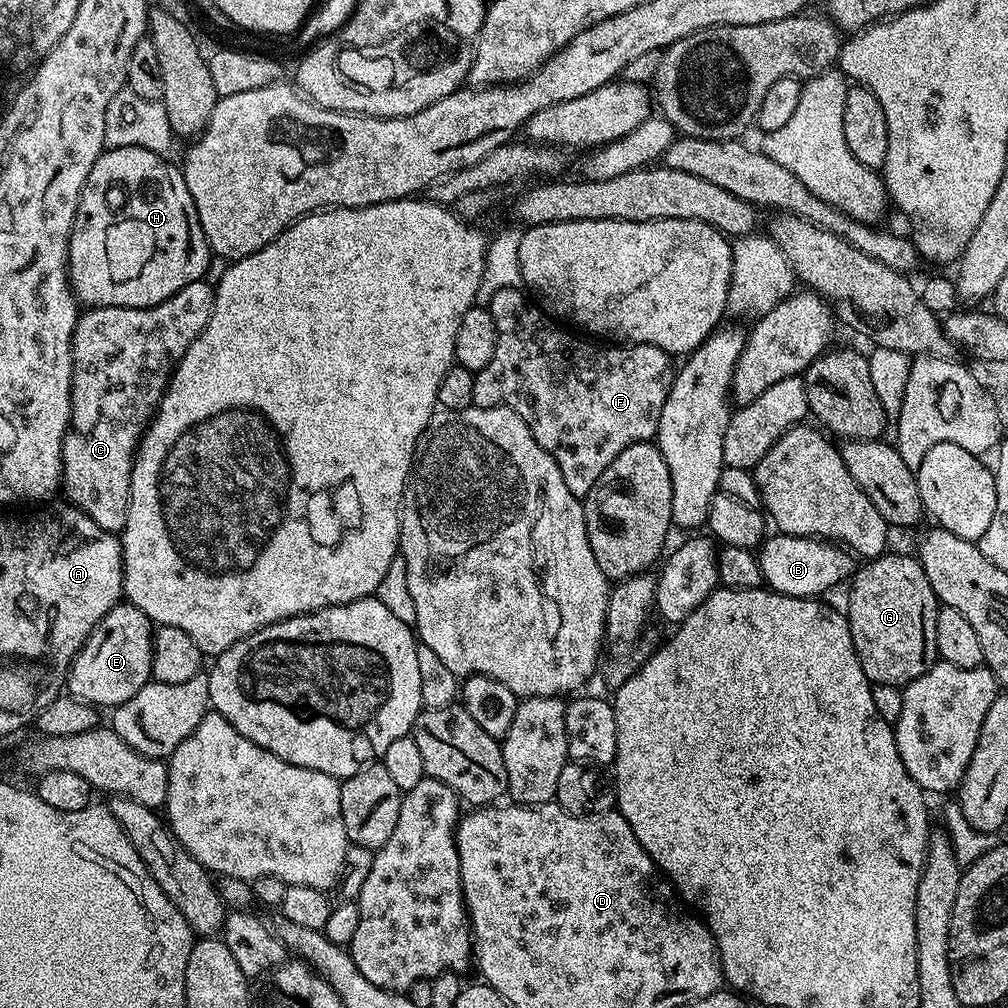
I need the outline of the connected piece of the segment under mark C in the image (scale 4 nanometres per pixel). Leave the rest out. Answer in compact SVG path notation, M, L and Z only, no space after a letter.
M207 279L190 282L190 286L182 286L182 290L149 308L106 306L77 315L72 335L72 423L62 442L62 492L102 530L123 533L132 497L132 464L140 439L156 415L180 359L210 322L216 289L208 283Z

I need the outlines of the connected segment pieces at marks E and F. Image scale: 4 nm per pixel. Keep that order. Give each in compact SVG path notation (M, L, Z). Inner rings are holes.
M127 602L115 604L94 626L94 630L86 638L86 642L80 647L79 654L72 660L72 665L68 668L68 678L66 681L67 695L74 699L83 700L85 703L95 706L97 709L115 710L119 704L134 698L142 686L146 686L152 680L152 642L154 639L154 625L152 619L138 606Z
M520 288L498 290L486 307L494 318L498 342L494 358L476 373L473 405L514 410L530 426L538 446L558 462L570 494L588 496L602 470L626 446L655 437L674 375L669 353L649 344L601 346L575 340Z

